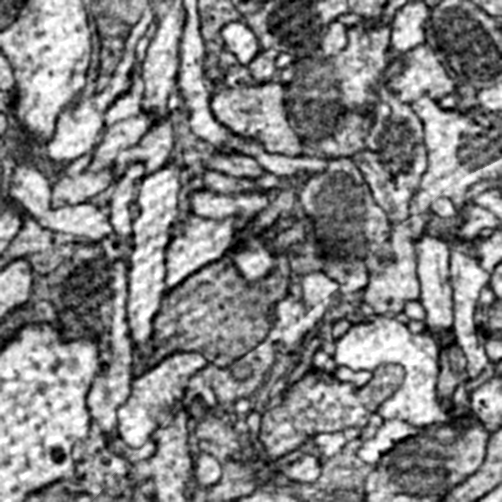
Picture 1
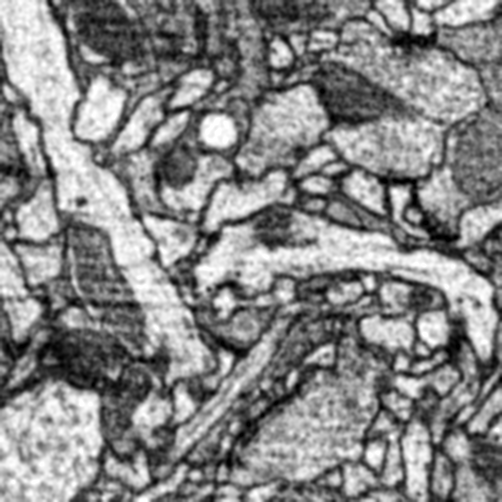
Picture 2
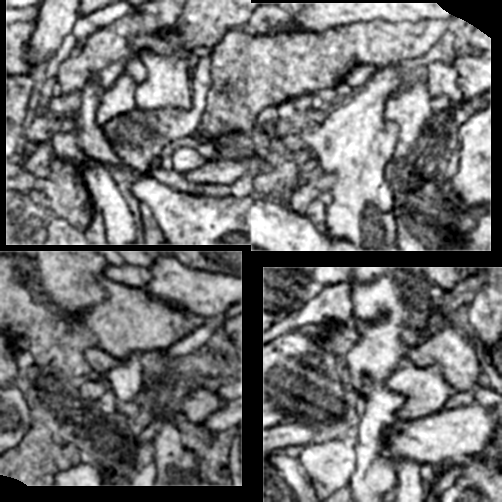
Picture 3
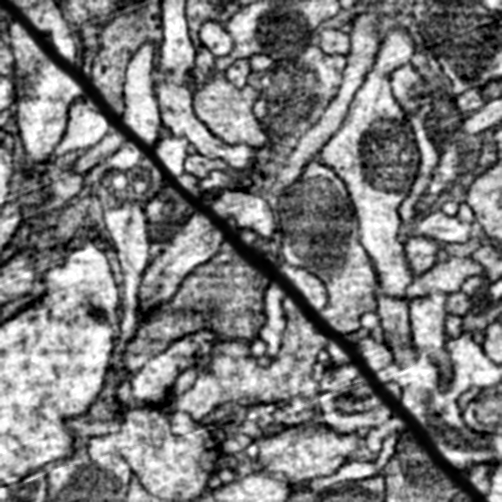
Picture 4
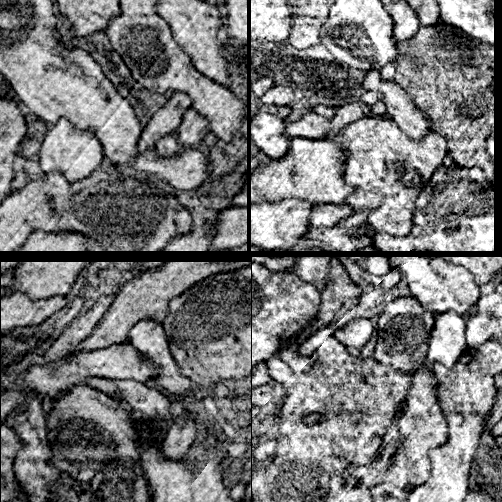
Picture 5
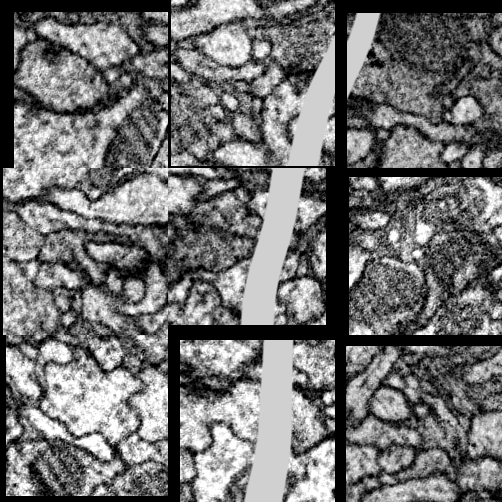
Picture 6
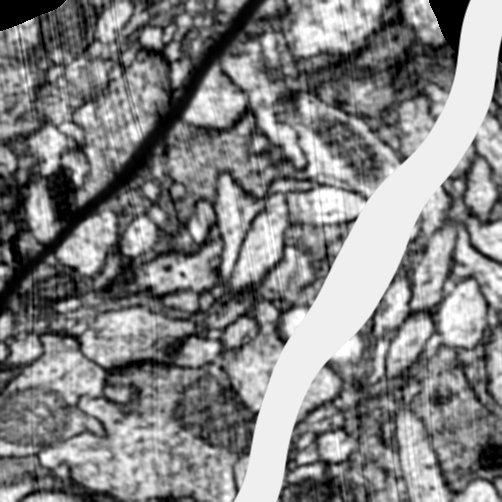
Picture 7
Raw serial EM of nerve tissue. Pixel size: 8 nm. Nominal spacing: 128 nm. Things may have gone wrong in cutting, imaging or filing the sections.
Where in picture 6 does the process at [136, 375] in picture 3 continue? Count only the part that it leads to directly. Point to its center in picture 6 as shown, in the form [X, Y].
[468, 111]

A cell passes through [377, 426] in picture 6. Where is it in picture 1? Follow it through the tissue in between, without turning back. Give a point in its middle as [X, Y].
[492, 250]

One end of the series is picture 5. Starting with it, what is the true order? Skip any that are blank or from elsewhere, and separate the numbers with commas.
5, 3, 2, 7, 1, 4, 6

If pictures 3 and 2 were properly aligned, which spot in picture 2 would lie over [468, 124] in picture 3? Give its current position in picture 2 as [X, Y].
[102, 467]

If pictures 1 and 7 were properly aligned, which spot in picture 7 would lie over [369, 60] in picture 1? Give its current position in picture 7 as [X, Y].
[190, 471]

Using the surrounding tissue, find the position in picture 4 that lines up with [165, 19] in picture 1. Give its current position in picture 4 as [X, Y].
[148, 28]

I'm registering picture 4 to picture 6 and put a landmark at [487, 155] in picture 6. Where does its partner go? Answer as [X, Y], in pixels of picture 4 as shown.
[260, 35]

